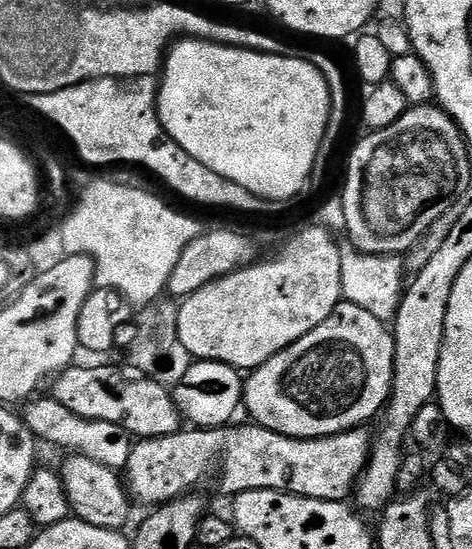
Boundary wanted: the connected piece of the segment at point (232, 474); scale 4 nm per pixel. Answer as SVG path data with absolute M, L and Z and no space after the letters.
M245 422L239 428L235 426L223 426L221 428L199 428L197 430L179 430L163 436L148 436L139 439L131 447L126 457L124 469L124 484L129 495L135 501L149 506L161 506L177 496L185 496L193 493L194 488L213 468L222 464L222 488L230 498L238 496L244 491L272 490L286 492L288 495L303 496L308 499L322 499L345 501L354 489L358 477L366 460L370 457L372 436L365 427L359 426L350 429L349 432L337 432L331 436L320 438L292 438L284 434L276 434L267 428L261 428L259 424Z

